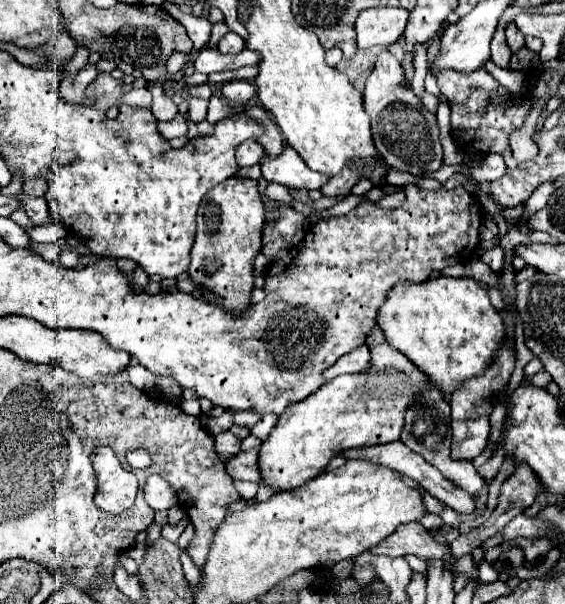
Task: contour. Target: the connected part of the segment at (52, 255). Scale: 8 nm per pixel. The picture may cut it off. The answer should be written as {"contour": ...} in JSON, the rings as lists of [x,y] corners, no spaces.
{"contour":[[[29,241],[29,247],[41,249],[41,255],[43,255],[47,261],[59,261],[61,243],[35,243],[35,241]]]}

